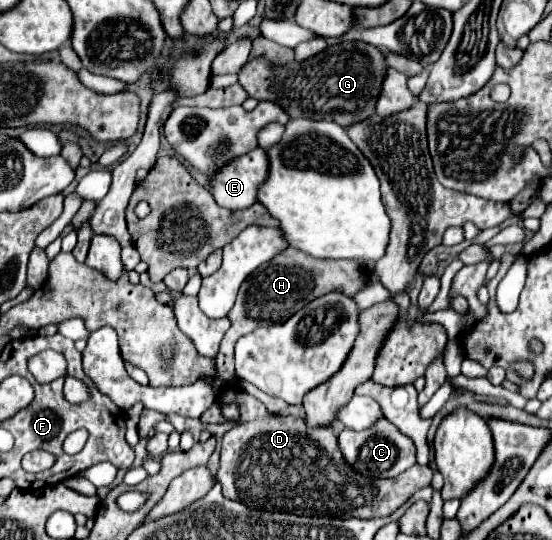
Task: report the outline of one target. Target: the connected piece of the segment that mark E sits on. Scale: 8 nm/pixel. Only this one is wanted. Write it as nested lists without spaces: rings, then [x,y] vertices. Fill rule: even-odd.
[[[255,148],[239,160],[231,160],[211,176],[209,192],[227,210],[249,208],[257,200],[257,188],[267,178],[267,152]]]

